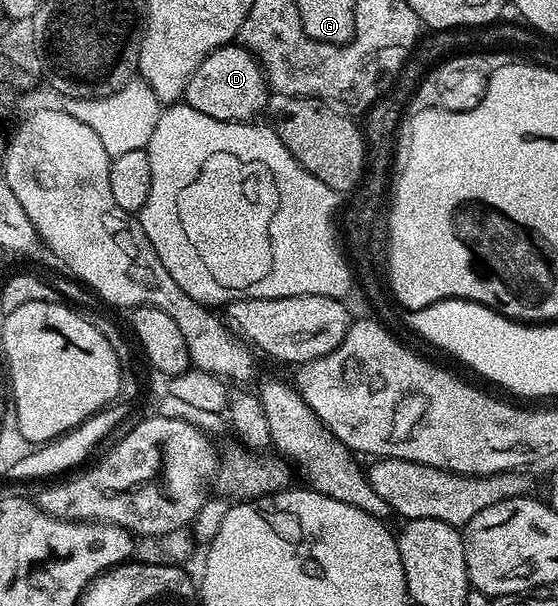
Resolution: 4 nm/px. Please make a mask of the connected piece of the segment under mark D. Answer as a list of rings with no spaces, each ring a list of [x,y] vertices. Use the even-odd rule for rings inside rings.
[[[227,45],[208,53],[208,57],[204,57],[204,61],[200,61],[200,65],[190,74],[184,101],[192,109],[200,109],[200,113],[208,113],[208,117],[216,117],[216,121],[249,123],[261,116],[258,114],[266,107],[266,95],[268,96],[268,88],[261,63],[245,47]]]

